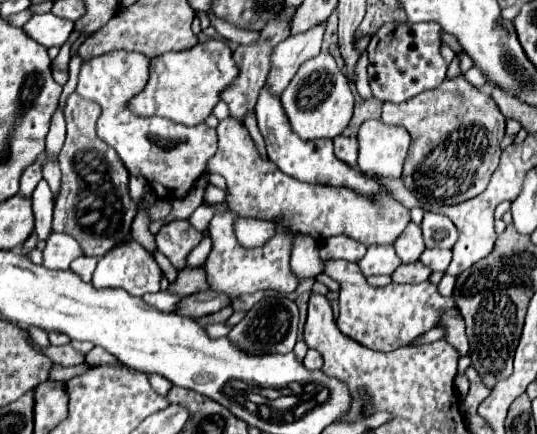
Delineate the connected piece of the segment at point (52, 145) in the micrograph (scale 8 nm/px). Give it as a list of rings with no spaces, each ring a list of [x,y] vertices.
[[[57,106],[53,118],[51,118],[51,128],[47,134],[47,152],[57,154],[65,142],[65,118],[61,106]]]

